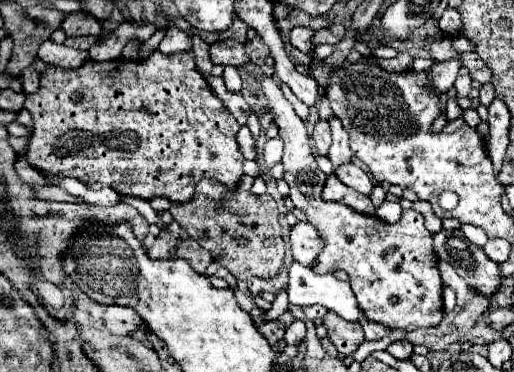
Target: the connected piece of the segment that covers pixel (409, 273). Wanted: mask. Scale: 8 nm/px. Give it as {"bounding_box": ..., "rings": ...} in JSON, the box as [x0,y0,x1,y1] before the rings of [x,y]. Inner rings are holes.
{"bounding_box":[261,77,443,331],"rings":[[[263,77],[261,85],[269,99],[273,121],[279,125],[279,137],[285,143],[281,161],[285,165],[285,181],[291,189],[289,197],[323,239],[323,247],[311,267],[313,273],[345,271],[357,303],[369,321],[403,331],[437,327],[443,319],[443,281],[439,259],[433,249],[433,233],[425,227],[423,215],[413,209],[405,209],[397,223],[385,223],[375,215],[363,215],[343,203],[325,201],[321,197],[325,173],[315,163],[303,121],[297,117],[293,105],[283,97],[273,79]],[[393,295],[399,297],[397,303],[389,301]]]}

